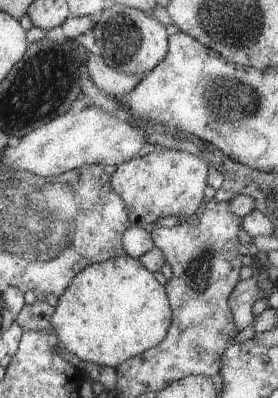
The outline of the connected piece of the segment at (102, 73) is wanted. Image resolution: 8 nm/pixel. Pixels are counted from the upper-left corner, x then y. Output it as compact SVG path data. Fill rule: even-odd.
M91 56L87 60L89 78L95 82L95 86L115 99L121 99L127 92L135 90L135 86L141 82L144 76L131 76L124 72L117 72L101 60L101 56Z

